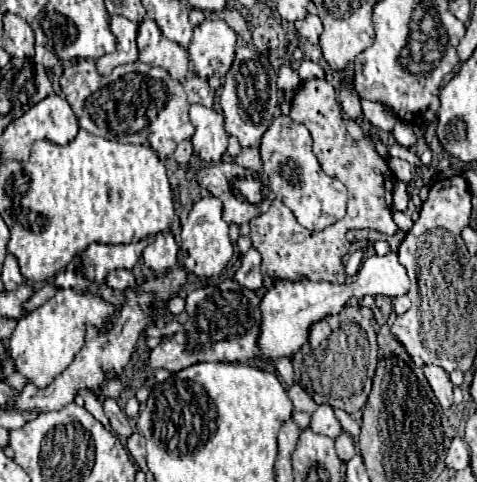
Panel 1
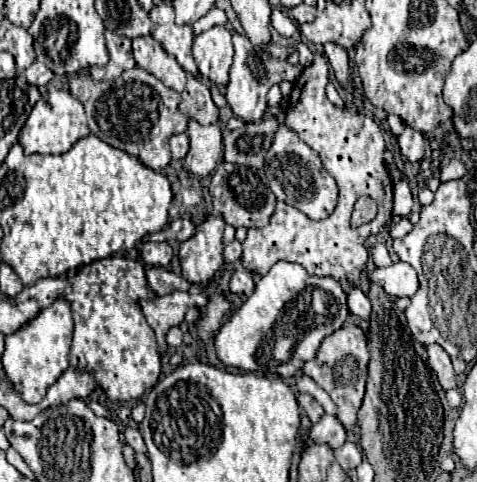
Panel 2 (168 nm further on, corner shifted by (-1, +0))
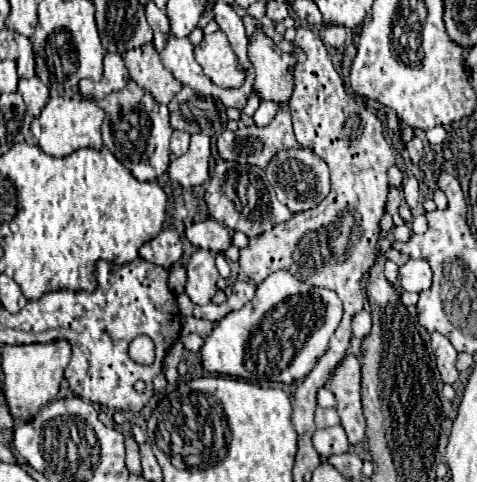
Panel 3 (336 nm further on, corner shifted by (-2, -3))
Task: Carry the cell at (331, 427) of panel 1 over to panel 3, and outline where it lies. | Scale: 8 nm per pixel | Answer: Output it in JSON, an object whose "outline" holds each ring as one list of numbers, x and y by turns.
{"outline":[[332,426,332,428,324,428,324,430,316,430,312,436,314,448,318,450,318,454,322,458,328,458,332,454,342,454,348,452,350,444,346,440,346,432,342,426]]}

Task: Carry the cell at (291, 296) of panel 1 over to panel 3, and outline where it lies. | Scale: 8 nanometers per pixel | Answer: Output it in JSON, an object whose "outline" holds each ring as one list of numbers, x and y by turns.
{"outline":[[278,270,270,274,262,284,258,284,254,298,244,304,244,308,224,316,206,338,202,346,202,366,208,372,240,376,250,382,298,382,308,376,316,366,318,358,328,350,328,340,336,332,342,318,342,302,336,292,328,288,316,288,302,282,288,270]]}

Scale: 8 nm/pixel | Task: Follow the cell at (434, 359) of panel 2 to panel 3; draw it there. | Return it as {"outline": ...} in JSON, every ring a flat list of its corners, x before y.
{"outline":[[434,332,430,336,436,365,438,370,440,370,440,374,442,374,442,380,446,384,454,384,458,380,458,370,454,366,454,362,456,362,456,350,452,348,452,344,442,334]]}

